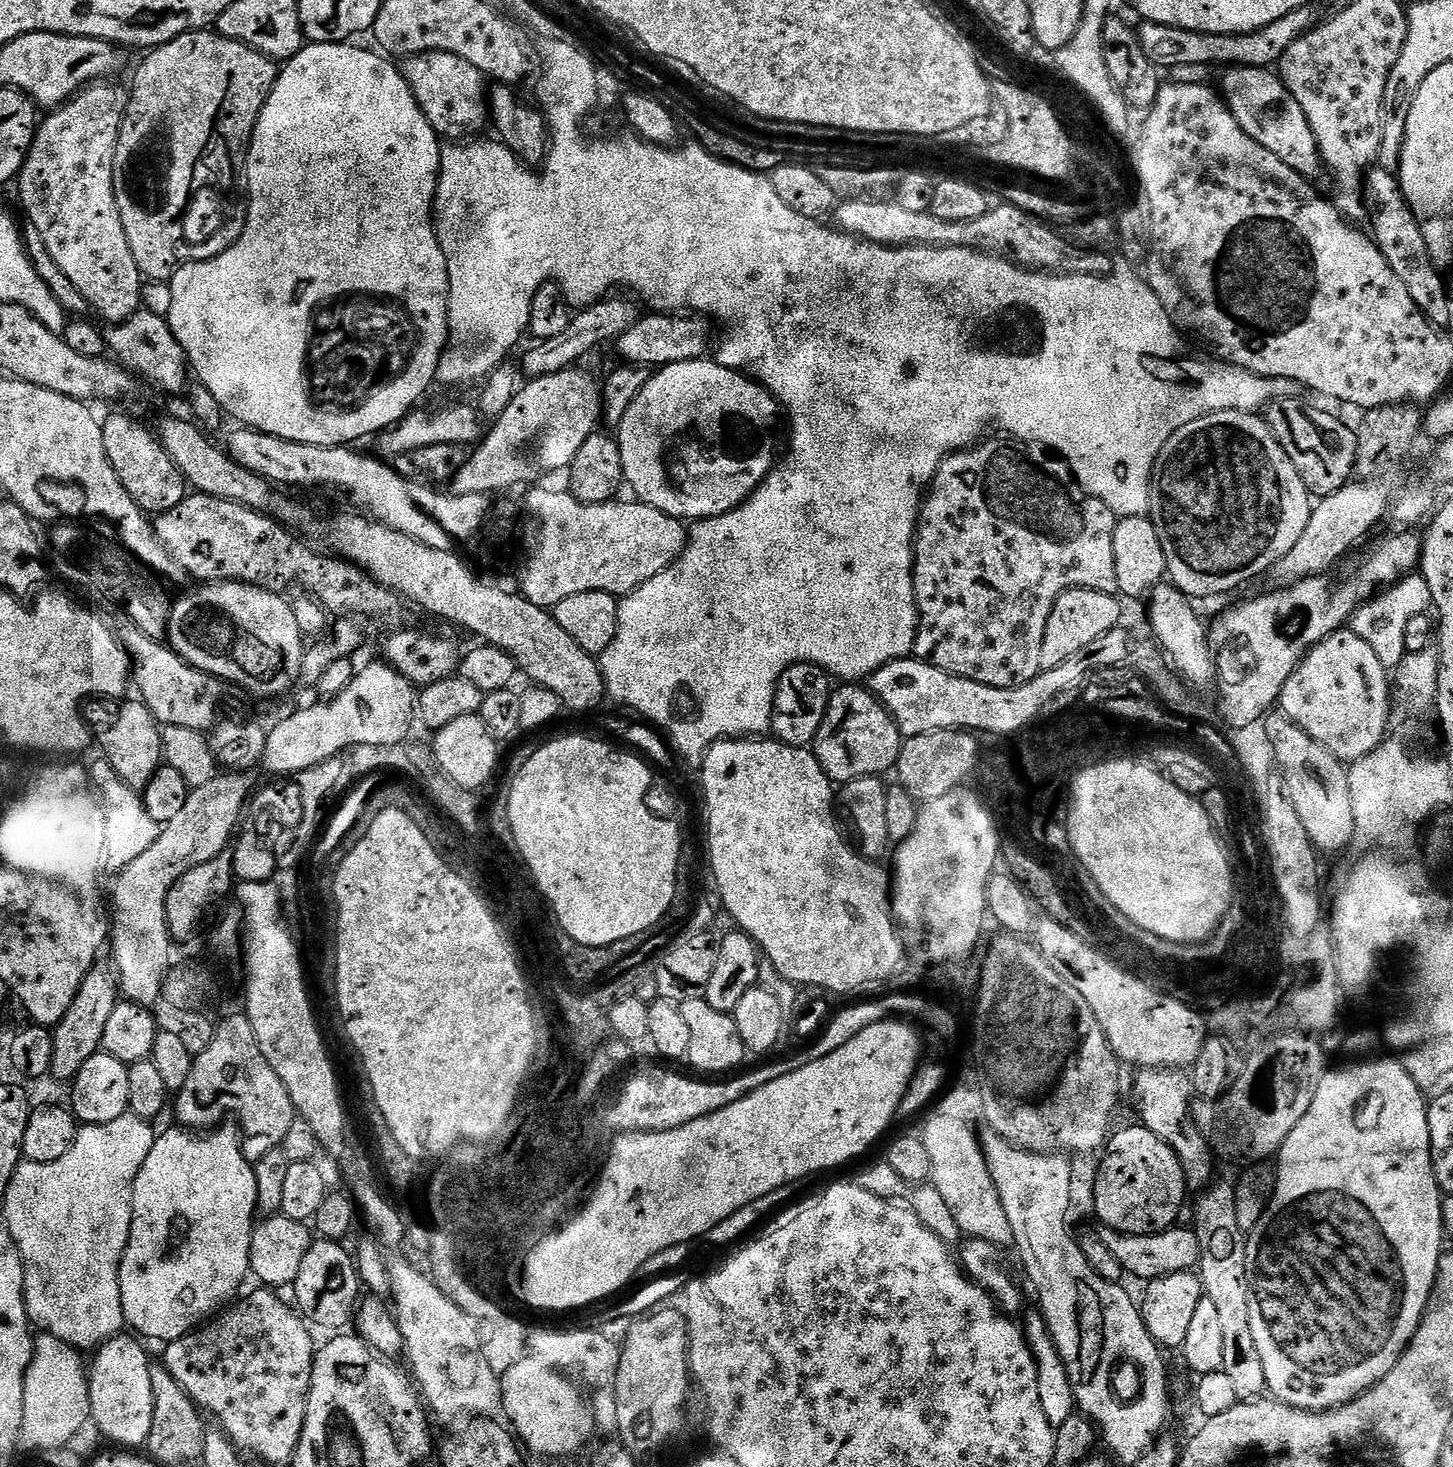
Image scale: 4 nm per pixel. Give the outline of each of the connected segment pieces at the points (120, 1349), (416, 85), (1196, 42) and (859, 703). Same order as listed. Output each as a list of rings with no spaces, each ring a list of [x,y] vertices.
[[[121,1334],[119,1336],[112,1337],[111,1340],[105,1342],[105,1344],[99,1345],[98,1351],[95,1353],[96,1361],[91,1361],[90,1364],[90,1375],[88,1378],[88,1385],[90,1386],[90,1402],[92,1403],[92,1414],[90,1417],[91,1423],[96,1423],[96,1428],[105,1436],[108,1440],[113,1440],[113,1445],[119,1446],[124,1450],[140,1450],[147,1445],[148,1439],[150,1438],[150,1430],[154,1426],[154,1386],[152,1385],[152,1369],[154,1367],[153,1361],[148,1361],[148,1352],[139,1344],[141,1341],[132,1334]]]
[[[423,52],[407,57],[403,61],[402,71],[404,81],[408,83],[414,98],[419,102],[422,114],[426,114],[426,122],[430,122],[437,136],[448,142],[464,142],[481,135],[479,132],[483,130],[484,124],[486,128],[489,123],[490,109],[486,99],[486,77],[478,70],[478,66],[470,66],[470,62],[466,62],[466,58],[458,58],[458,54]]]
[[[1311,7],[1299,8],[1286,18],[1278,18],[1278,22],[1270,22],[1270,26],[1262,26],[1253,32],[1235,32],[1234,34],[1206,34],[1186,30],[1178,26],[1165,24],[1139,25],[1140,45],[1146,52],[1146,58],[1154,62],[1161,70],[1170,70],[1174,66],[1231,66],[1234,68],[1272,68],[1279,65],[1281,58],[1302,38],[1305,32],[1313,27]]]
[[[840,686],[832,693],[832,700],[826,710],[826,718],[814,741],[814,755],[828,779],[843,786],[867,776],[880,776],[884,771],[895,769],[900,753],[902,737],[892,716],[880,705],[880,701],[864,686]]]

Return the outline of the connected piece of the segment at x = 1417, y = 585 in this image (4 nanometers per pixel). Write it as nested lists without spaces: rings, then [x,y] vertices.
[[[1409,574],[1395,586],[1389,587],[1383,594],[1377,594],[1371,600],[1365,600],[1351,618],[1350,631],[1358,634],[1358,638],[1362,638],[1362,642],[1366,642],[1374,650],[1374,654],[1378,654],[1380,660],[1394,666],[1402,662],[1404,657],[1406,622],[1410,622],[1410,618],[1425,615],[1431,608],[1432,595],[1423,575]]]

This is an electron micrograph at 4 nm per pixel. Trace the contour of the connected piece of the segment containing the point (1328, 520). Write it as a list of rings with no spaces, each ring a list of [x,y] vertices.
[[[1349,482],[1334,494],[1323,497],[1313,507],[1310,522],[1306,522],[1306,530],[1302,530],[1302,538],[1298,538],[1294,550],[1290,550],[1290,554],[1286,554],[1273,566],[1271,579],[1287,586],[1306,576],[1327,573],[1327,568],[1335,560],[1342,559],[1389,511],[1389,489],[1386,490],[1376,483],[1378,482]]]

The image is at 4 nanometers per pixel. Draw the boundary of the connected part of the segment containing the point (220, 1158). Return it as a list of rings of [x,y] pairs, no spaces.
[[[183,1126],[175,1127],[166,1129],[164,1133],[161,1131],[157,1135],[150,1154],[146,1154],[146,1162],[142,1162],[142,1170],[138,1170],[138,1178],[134,1178],[134,1186],[132,1187],[132,1225],[128,1235],[128,1245],[120,1263],[122,1310],[124,1311],[127,1327],[141,1337],[149,1336],[150,1339],[161,1340],[161,1342],[177,1340],[188,1332],[196,1331],[205,1322],[213,1319],[237,1295],[235,1292],[243,1286],[244,1279],[249,1279],[250,1276],[252,1230],[254,1221],[258,1216],[256,1210],[256,1195],[258,1194],[256,1170],[253,1161],[249,1160],[246,1153],[244,1153],[241,1133],[235,1127],[233,1127],[234,1129],[228,1128],[229,1126],[220,1126],[215,1130],[205,1131],[203,1134]]]

